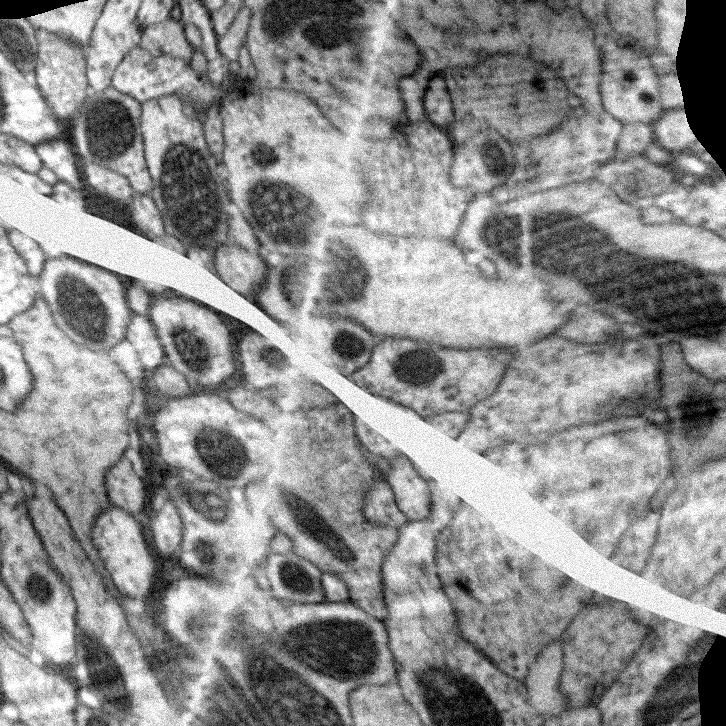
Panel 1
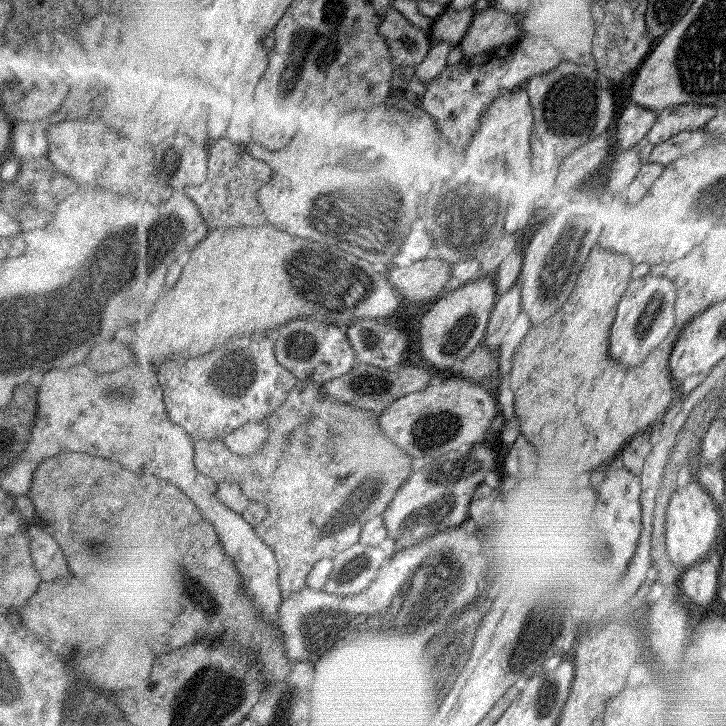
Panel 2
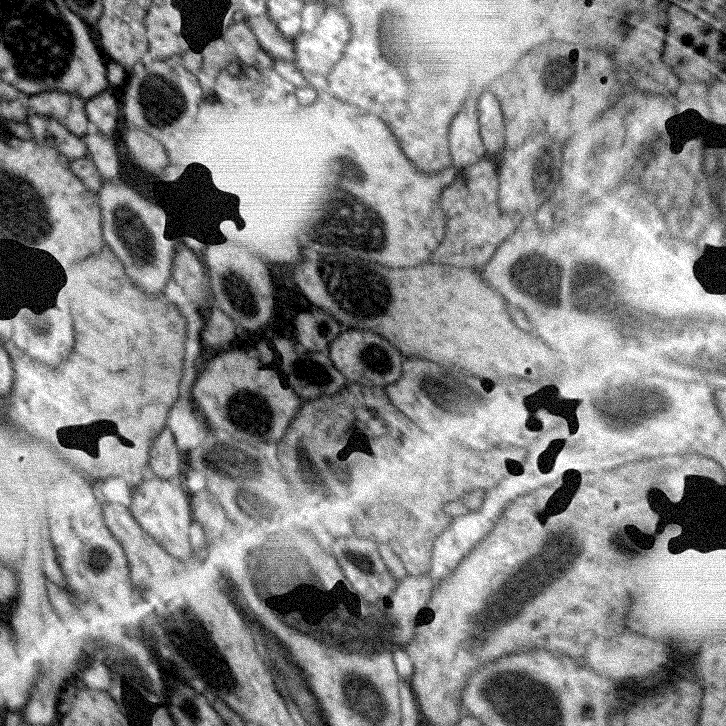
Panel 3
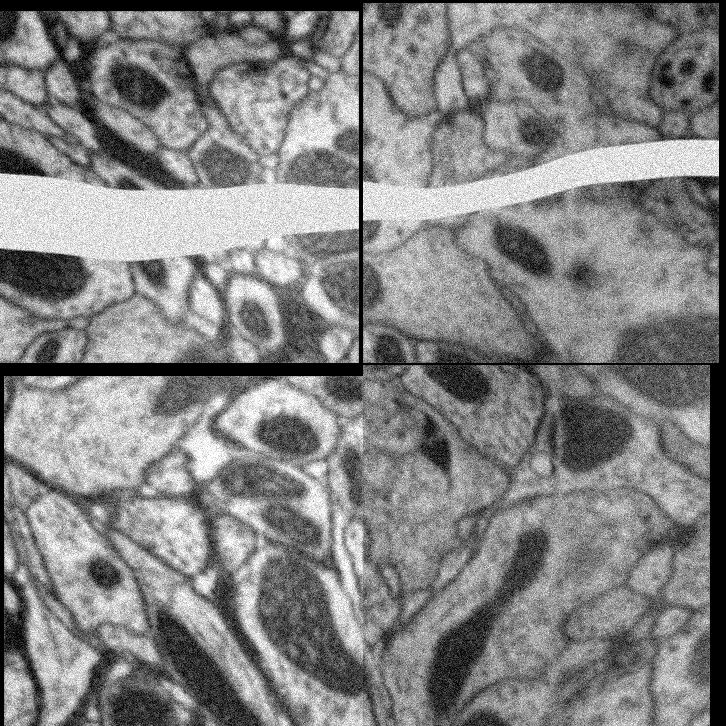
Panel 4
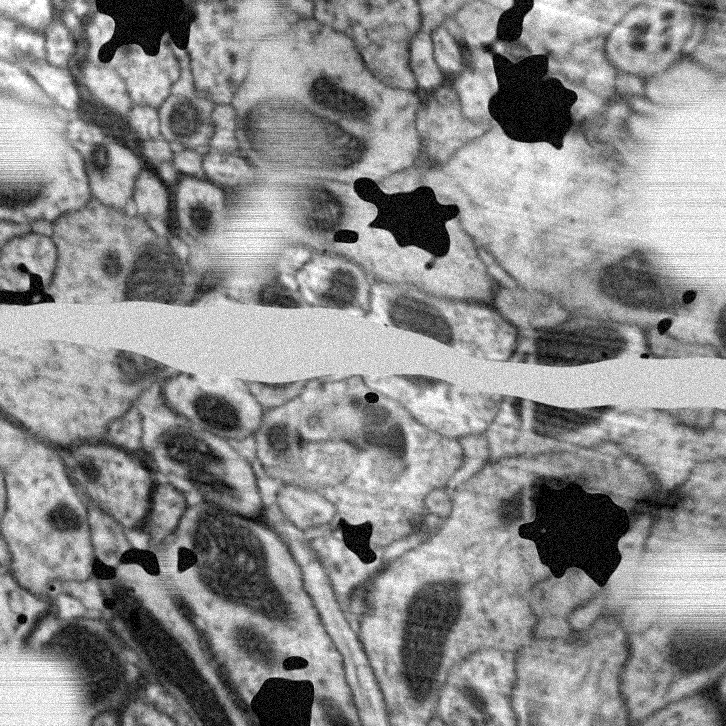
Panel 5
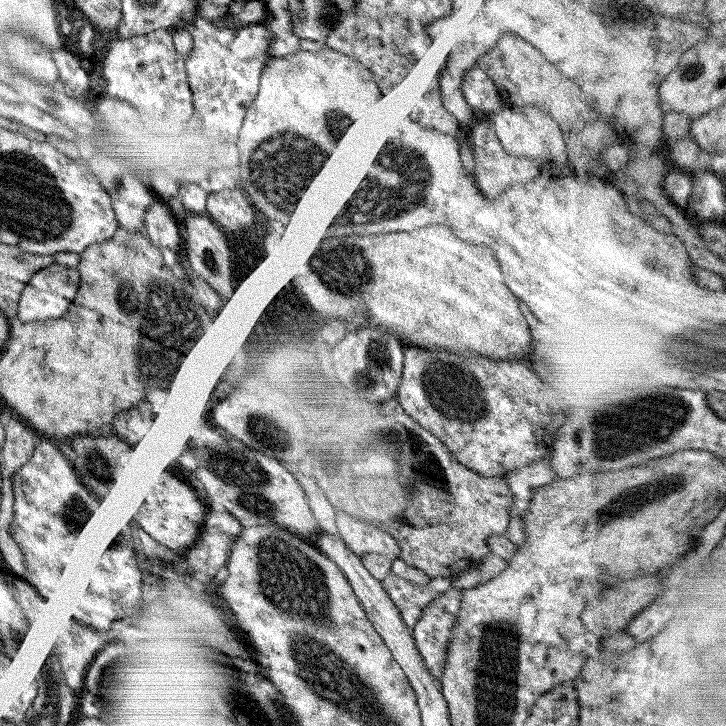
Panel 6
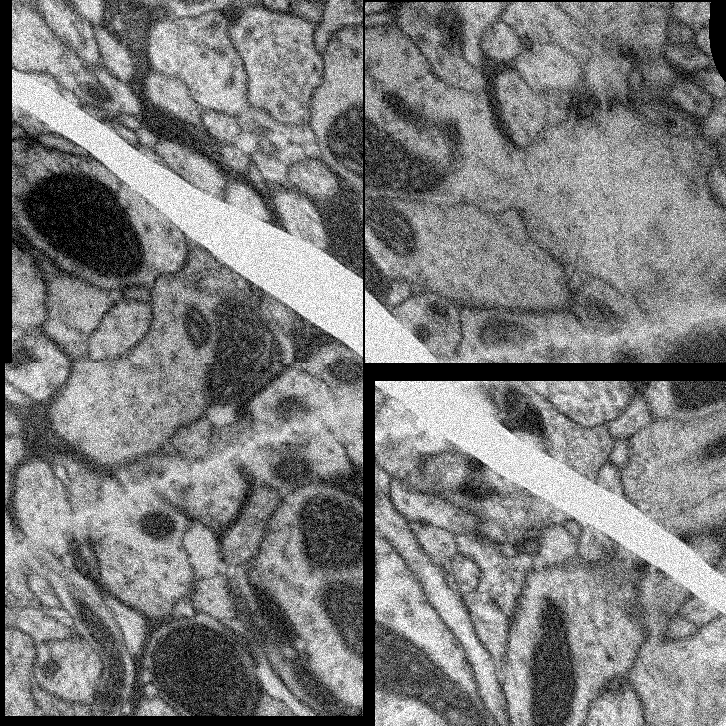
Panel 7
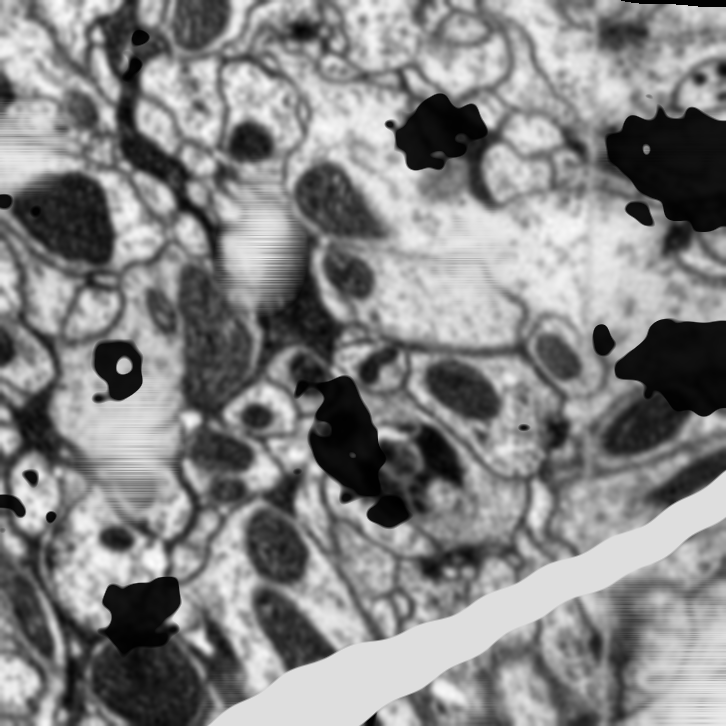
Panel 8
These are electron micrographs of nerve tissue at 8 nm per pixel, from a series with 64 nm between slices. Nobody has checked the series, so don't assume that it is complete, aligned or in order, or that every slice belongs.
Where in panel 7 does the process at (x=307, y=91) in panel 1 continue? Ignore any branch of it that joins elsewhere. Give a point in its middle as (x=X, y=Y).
(x=426, y=19)

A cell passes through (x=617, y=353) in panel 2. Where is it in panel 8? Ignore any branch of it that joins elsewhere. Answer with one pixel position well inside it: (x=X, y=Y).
(x=98, y=307)

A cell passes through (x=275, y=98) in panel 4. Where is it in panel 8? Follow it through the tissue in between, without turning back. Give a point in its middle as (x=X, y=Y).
(x=261, y=128)

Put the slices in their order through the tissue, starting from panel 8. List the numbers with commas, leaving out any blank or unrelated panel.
8, 7, 6, 5, 4, 3, 2, 1

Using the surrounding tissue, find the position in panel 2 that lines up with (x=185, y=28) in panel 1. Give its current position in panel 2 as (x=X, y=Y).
(x=470, y=25)

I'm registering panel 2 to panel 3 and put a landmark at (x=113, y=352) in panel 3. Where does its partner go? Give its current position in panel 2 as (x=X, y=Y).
(x=575, y=353)

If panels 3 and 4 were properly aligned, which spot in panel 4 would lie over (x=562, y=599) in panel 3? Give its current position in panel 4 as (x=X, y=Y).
(x=520, y=621)

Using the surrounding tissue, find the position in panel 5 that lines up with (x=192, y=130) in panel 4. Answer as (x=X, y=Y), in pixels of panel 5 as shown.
(x=166, y=88)

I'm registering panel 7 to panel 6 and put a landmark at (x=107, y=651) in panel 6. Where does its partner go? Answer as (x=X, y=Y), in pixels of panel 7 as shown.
(x=157, y=627)

